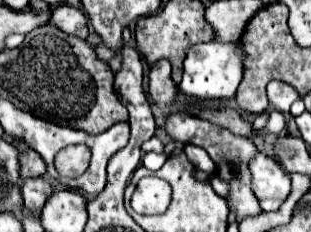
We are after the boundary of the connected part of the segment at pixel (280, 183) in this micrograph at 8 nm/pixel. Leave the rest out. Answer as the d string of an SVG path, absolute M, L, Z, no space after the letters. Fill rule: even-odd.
M261 151L249 161L251 189L263 211L277 211L291 191L291 179L281 165Z

